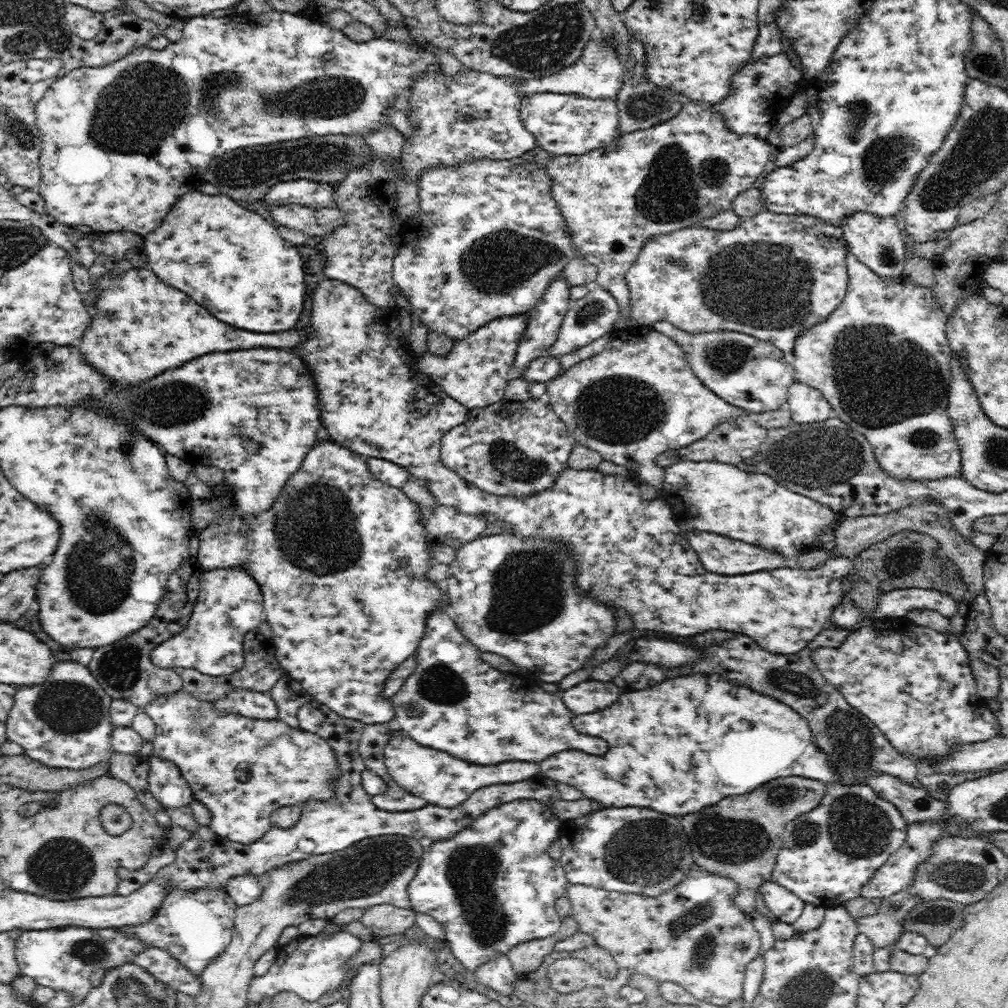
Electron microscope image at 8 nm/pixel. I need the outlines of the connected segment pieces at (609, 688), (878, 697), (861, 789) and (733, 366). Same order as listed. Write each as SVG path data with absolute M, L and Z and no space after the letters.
M586 679L562 692L562 698L572 715L586 715L614 704L624 692L614 681Z
M906 616L891 618L891 619L877 619L876 621L865 622L853 630L848 635L848 639L839 648L816 648L812 652L812 660L816 663L818 670L822 676L833 684L854 708L860 710L862 714L868 716L873 724L876 724L878 729L886 735L891 745L894 745L898 751L908 755L915 760L923 758L937 759L943 757L948 751L953 749L953 746L959 744L972 744L978 741L988 740L994 735L997 735L998 721L996 721L996 714L992 713L986 705L986 699L979 696L974 675L970 668L970 661L968 652L959 642L959 638L954 634L943 634L943 632L936 632L926 625L914 624Z
M832 782L826 784L826 794L814 810L798 816L785 826L770 880L793 892L804 902L824 909L836 908L851 898L861 896L862 887L897 852L906 837L907 824L902 813L873 788L862 783L842 785Z
M659 320L653 327L662 334L671 338L684 351L689 367L694 375L702 381L702 384L710 392L719 396L722 400L733 404L738 408L747 410L752 415L766 411L775 411L779 406L786 405L787 392L790 385L794 383L795 370L790 360L786 359L784 353L771 342L763 341L755 336L750 336L738 331L713 330L712 332L690 333L676 328L672 323Z

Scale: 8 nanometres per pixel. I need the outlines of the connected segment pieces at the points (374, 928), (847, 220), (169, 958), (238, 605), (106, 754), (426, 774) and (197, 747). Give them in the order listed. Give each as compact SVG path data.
M382 903L365 909L360 921L372 936L382 938L392 934L404 933L414 926L416 911Z
M858 211L844 215L841 226L849 252L872 271L886 279L904 279L906 238L896 226L896 216L880 217L870 212Z
M148 945L131 962L144 967L156 980L167 984L173 990L192 995L194 998L201 991L199 977L190 974L181 962L161 948Z
M216 568L202 573L200 590L186 628L150 652L154 666L193 668L207 675L236 672L244 665L244 635L264 621L263 595L258 582L243 568Z
M76 660L58 661L40 684L18 686L6 720L6 738L19 744L24 755L46 766L70 770L90 768L107 761L114 751L111 747L111 735L115 728L111 722L111 702L112 697L103 690L88 667Z
M397 726L394 728L394 736L384 747L383 755L387 771L394 782L410 794L422 797L428 805L448 806L448 808L462 804L478 788L492 786L492 784L506 784L506 782L515 783L518 780L532 778L541 772L540 763L522 764L519 761L510 761L508 764L496 764L496 766L468 764L464 760L456 760L454 756L448 756L448 752L418 744Z
M183 689L178 690L178 692L172 692L172 694L162 694L162 696L154 698L148 706L144 706L144 712L152 718L157 727L156 736L154 736L154 740L151 742L153 744L153 752L160 758L176 763L183 778L190 785L195 800L202 802L211 811L210 828L217 834L217 838L228 839L232 840L232 842L245 845L254 844L256 840L260 840L272 827L271 814L275 810L288 805L302 805L304 802L308 802L308 800L330 800L334 796L334 782L340 776L340 769L338 769L338 761L336 761L336 755L330 743L325 738L312 732L305 732L299 728L291 728L279 717L273 720L261 720L248 719L240 715L224 714L224 712L218 712L207 700L200 700Z

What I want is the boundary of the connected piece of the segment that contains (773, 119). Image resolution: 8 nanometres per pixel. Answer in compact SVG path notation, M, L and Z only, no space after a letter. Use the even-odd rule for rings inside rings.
M788 54L763 56L742 66L732 76L730 95L714 106L723 114L725 124L731 132L750 134L764 140L770 134L772 126L776 125L778 115L788 106L796 92L802 89L803 83L802 71L794 67Z

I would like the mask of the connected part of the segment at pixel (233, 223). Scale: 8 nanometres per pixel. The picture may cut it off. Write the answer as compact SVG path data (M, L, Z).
M198 188L193 191L185 192L172 208L166 213L164 220L158 225L154 232L149 233L144 237L143 244L147 254L147 266L152 269L162 282L188 293L198 304L202 304L204 308L208 308L218 320L236 326L236 328L244 328L250 332L280 332L280 330L290 330L302 312L302 304L304 302L305 285L303 260L300 258L300 253L296 246L287 242L280 236L276 227L272 225L270 218L266 216L257 207L244 205L236 202L228 195L218 193L216 195L204 194Z

